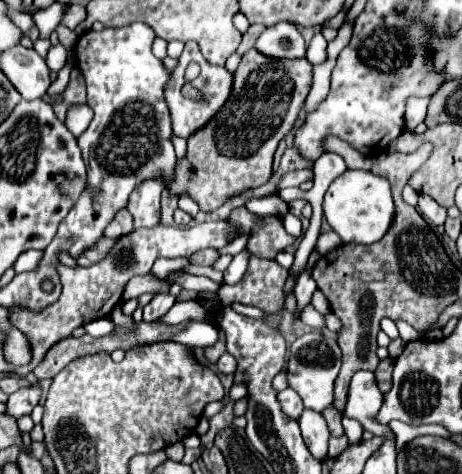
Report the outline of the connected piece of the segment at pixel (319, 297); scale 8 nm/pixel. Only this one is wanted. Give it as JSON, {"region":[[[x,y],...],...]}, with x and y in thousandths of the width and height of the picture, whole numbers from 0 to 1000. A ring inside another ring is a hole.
{"region":[[[690,610],[680,616],[673,641],[697,665],[710,662],[716,654],[710,633]]]}

